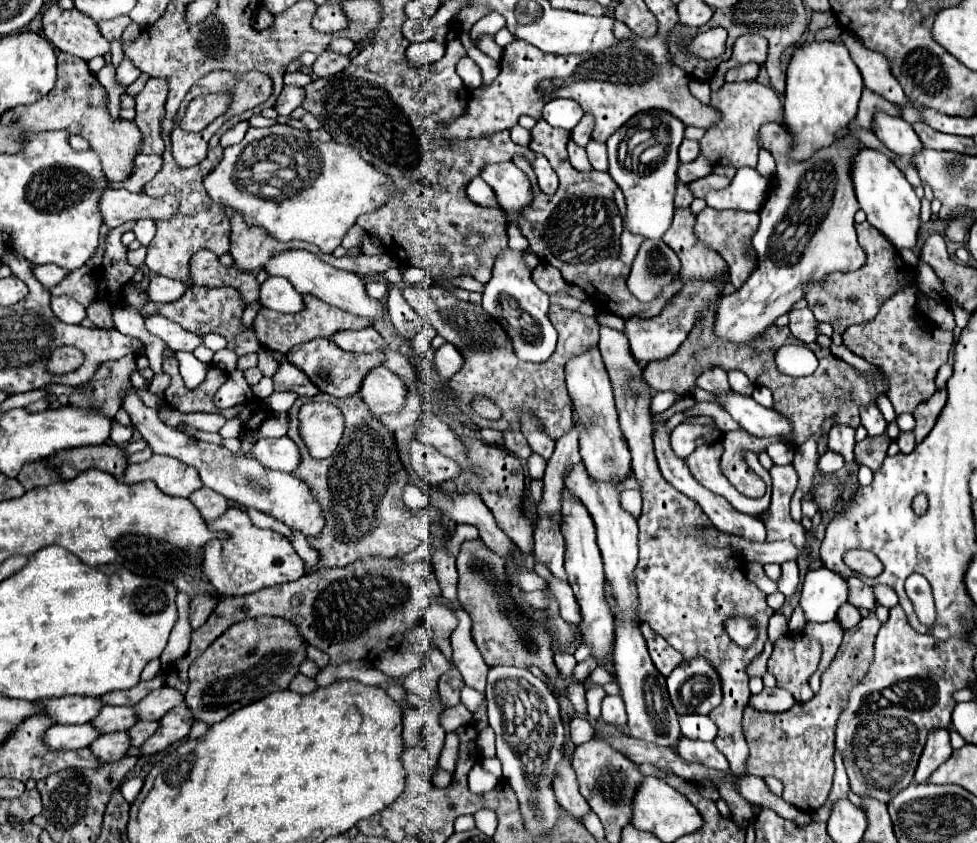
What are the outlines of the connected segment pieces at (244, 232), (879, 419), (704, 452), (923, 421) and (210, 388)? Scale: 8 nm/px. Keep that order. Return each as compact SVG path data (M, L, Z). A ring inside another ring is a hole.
M241 216L231 218L231 256L235 260L235 266L239 266L245 272L263 270L267 266L267 260L273 256L285 252L285 250L309 250L315 256L319 256L319 248L301 240L295 242L279 242L271 236L267 236L261 228L249 228L241 220Z
M875 404L863 406L863 408L859 408L859 412L861 412L861 424L867 428L869 436L885 434L887 422L883 420L883 414L881 414L881 410Z
M721 442L703 444L693 454L689 454L685 458L685 464L689 466L695 480L701 486L705 486L707 490L711 490L711 492L715 492L723 498L731 498L731 500L755 500L755 498L747 498L747 496L739 494L731 486L731 482L721 474L721 470L719 470L721 454L723 454L723 444Z
M939 390L927 402L923 402L923 404L917 406L917 410L915 410L915 422L917 422L915 436L917 436L917 442L921 442L931 432L937 416L939 416L939 412L945 406L945 400L947 400L947 392Z
M165 358L163 360L163 372L171 376L171 384L169 384L169 392L165 392L165 400L171 408L179 410L181 414L193 414L193 412L219 412L225 418L235 418L239 416L237 408L229 408L229 410L219 410L213 402L215 392L225 384L227 380L227 372L217 368L215 364L207 366L207 376L205 380L189 390L183 384L183 378L179 374L179 364L175 358Z

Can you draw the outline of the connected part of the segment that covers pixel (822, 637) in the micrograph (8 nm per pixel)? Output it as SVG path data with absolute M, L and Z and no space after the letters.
M831 620L831 622L825 622L825 624L807 624L805 630L803 630L803 636L809 638L809 640L817 640L821 644L821 650L823 650L821 660L819 660L819 668L809 678L811 690L817 692L819 690L819 684L821 684L821 674L829 668L831 660L837 654L837 648L839 648L841 638L843 638L843 630L839 628L839 624L835 624Z

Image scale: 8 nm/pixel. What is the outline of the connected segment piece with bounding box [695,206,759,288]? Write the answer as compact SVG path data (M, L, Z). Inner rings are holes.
M705 208L697 216L695 224L695 234L705 240L713 250L717 250L723 260L729 264L729 282L735 288L741 288L747 276L755 270L755 262L745 258L745 242L751 240L759 226L759 214L757 212L741 212L741 210L715 210L715 208Z

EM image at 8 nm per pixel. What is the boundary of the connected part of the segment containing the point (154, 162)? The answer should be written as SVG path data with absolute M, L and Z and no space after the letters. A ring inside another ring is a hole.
M137 154L135 160L133 160L131 176L123 182L109 182L109 188L125 188L129 192L141 192L143 186L151 180L151 176L155 176L159 172L161 162L163 162L161 156Z

